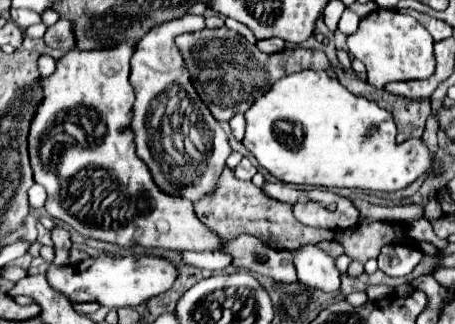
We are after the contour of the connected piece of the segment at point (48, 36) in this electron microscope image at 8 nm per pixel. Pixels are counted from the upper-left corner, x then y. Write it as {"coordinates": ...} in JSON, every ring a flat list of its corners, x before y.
{"coordinates":[[59,19,55,25,47,27,45,33,45,43,53,49,63,49,63,47,73,47,75,39,73,39,73,31,71,31,71,23,65,19]]}

